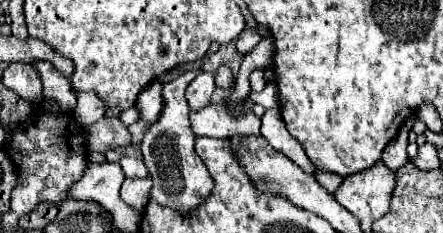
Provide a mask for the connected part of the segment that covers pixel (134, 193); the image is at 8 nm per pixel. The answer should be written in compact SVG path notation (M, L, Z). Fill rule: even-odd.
M126 179L122 183L122 201L136 209L136 211L144 211L146 205L148 205L148 193L150 193L150 187L152 187L152 179Z

